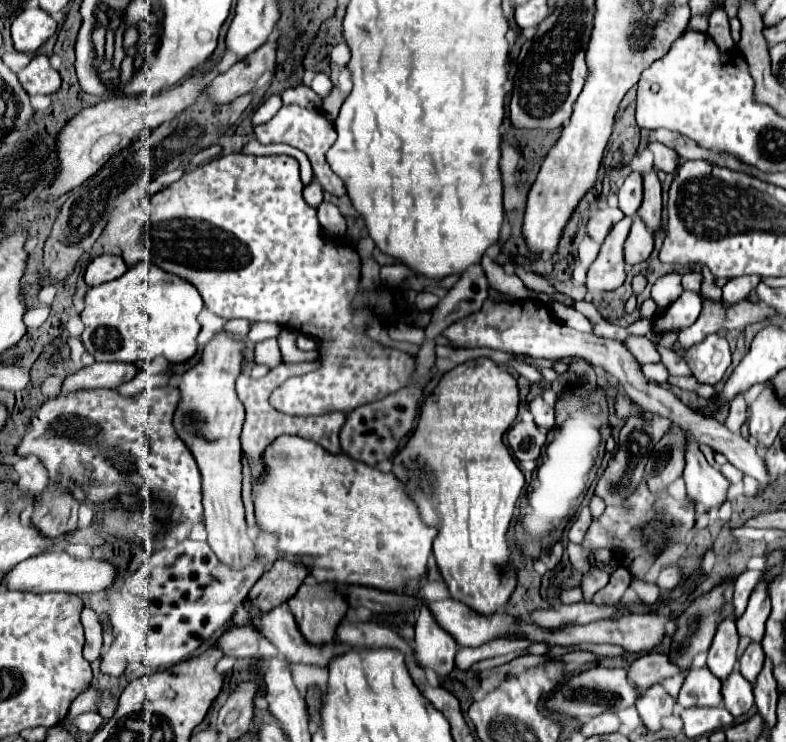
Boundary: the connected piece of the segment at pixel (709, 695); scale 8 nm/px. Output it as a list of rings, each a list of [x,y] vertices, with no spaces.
[[[708,667],[690,669],[678,695],[682,707],[718,707],[722,705],[720,679]]]

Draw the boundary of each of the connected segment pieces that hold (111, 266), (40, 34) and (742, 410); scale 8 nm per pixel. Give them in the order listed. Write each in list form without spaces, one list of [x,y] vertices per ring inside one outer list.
[[[100,255],[92,259],[92,263],[86,269],[84,277],[90,289],[86,293],[86,307],[80,313],[80,317],[84,323],[82,343],[88,349],[88,353],[94,355],[96,361],[128,361],[128,363],[134,361],[150,363],[154,357],[166,357],[170,363],[180,363],[190,359],[196,353],[196,335],[200,331],[198,313],[204,305],[196,287],[186,279],[180,279],[178,275],[162,271],[158,265],[150,261],[140,261],[128,271],[126,269],[128,265],[120,255]]]
[[[40,7],[22,11],[12,23],[12,41],[18,51],[34,53],[56,33],[58,23]]]
[[[734,397],[730,403],[730,415],[724,425],[730,427],[730,431],[740,431],[744,419],[746,419],[746,401],[742,397]]]

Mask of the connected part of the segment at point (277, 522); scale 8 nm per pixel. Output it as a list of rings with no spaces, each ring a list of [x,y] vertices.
[[[280,435],[278,439],[274,439],[274,443],[270,443],[264,453],[260,455],[262,461],[262,475],[252,479],[252,499],[254,499],[254,515],[256,515],[256,525],[262,533],[272,533],[278,537],[278,545],[276,549],[280,553],[286,553],[290,557],[294,557],[296,563],[304,563],[304,567],[308,567],[310,575],[318,581],[342,583],[342,585],[364,585],[364,587],[376,587],[376,589],[386,589],[386,591],[394,591],[398,587],[402,587],[402,583],[410,577],[422,577],[426,573],[426,561],[428,555],[432,553],[432,539],[436,537],[436,529],[428,527],[422,523],[418,509],[414,507],[412,499],[406,495],[402,483],[398,479],[394,479],[392,473],[382,473],[374,467],[368,467],[366,463],[360,463],[348,455],[334,455],[328,453],[324,447],[320,447],[314,441],[306,441],[300,437],[286,437]]]

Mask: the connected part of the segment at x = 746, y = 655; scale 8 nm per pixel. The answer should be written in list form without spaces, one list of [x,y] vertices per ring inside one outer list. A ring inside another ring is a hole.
[[[750,643],[746,647],[746,651],[740,657],[740,673],[744,675],[744,679],[748,679],[750,683],[754,683],[754,679],[758,677],[758,671],[762,669],[764,663],[764,651],[760,643]]]

